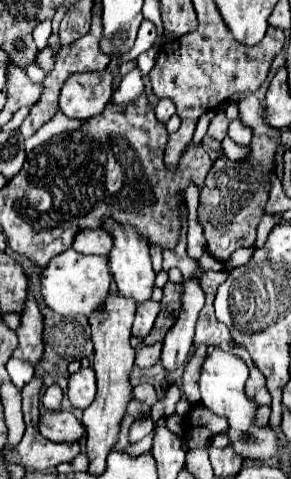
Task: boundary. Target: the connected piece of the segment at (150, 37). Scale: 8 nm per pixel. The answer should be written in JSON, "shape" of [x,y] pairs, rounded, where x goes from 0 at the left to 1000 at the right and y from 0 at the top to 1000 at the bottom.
{"shape":[[[498,40],[498,44],[485,48],[485,56],[478,56],[478,73],[471,73],[471,86],[464,86],[457,102],[423,115],[423,127],[436,127],[436,123],[471,123],[471,115],[485,115],[485,106],[519,102],[533,77],[540,77],[540,69],[533,69],[533,48],[519,48],[519,44]]]}

